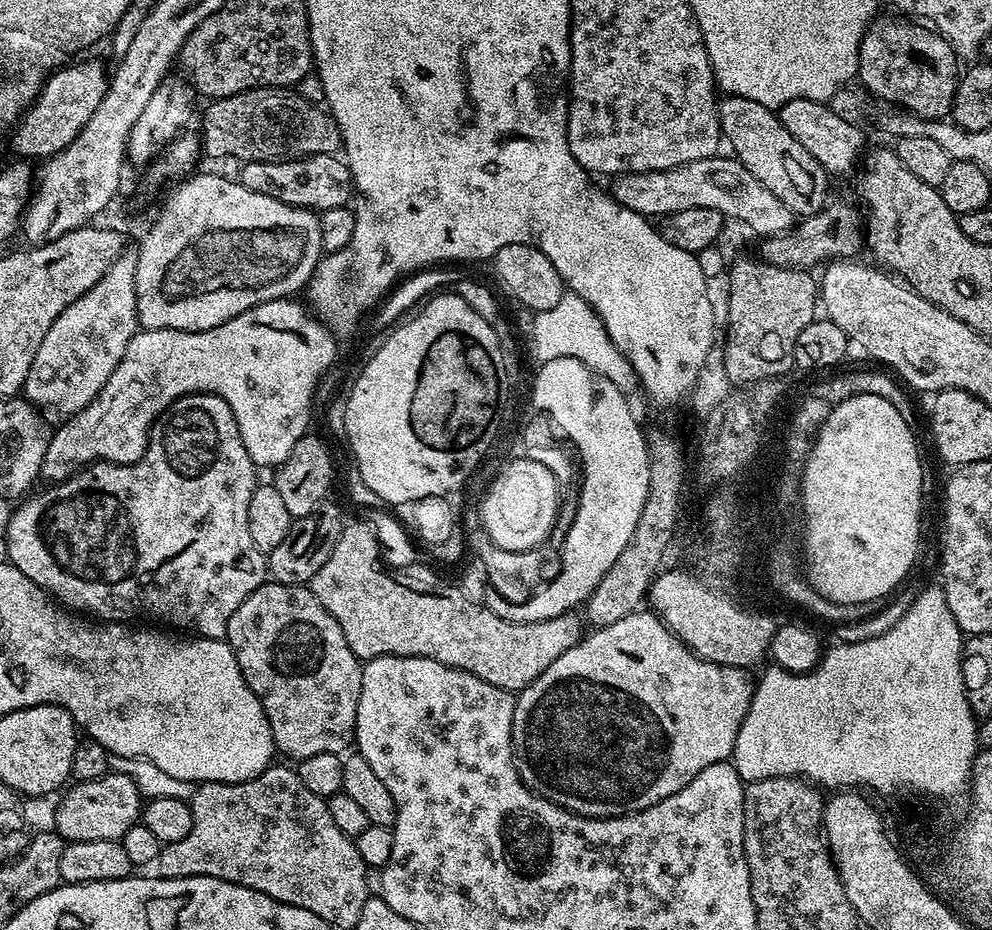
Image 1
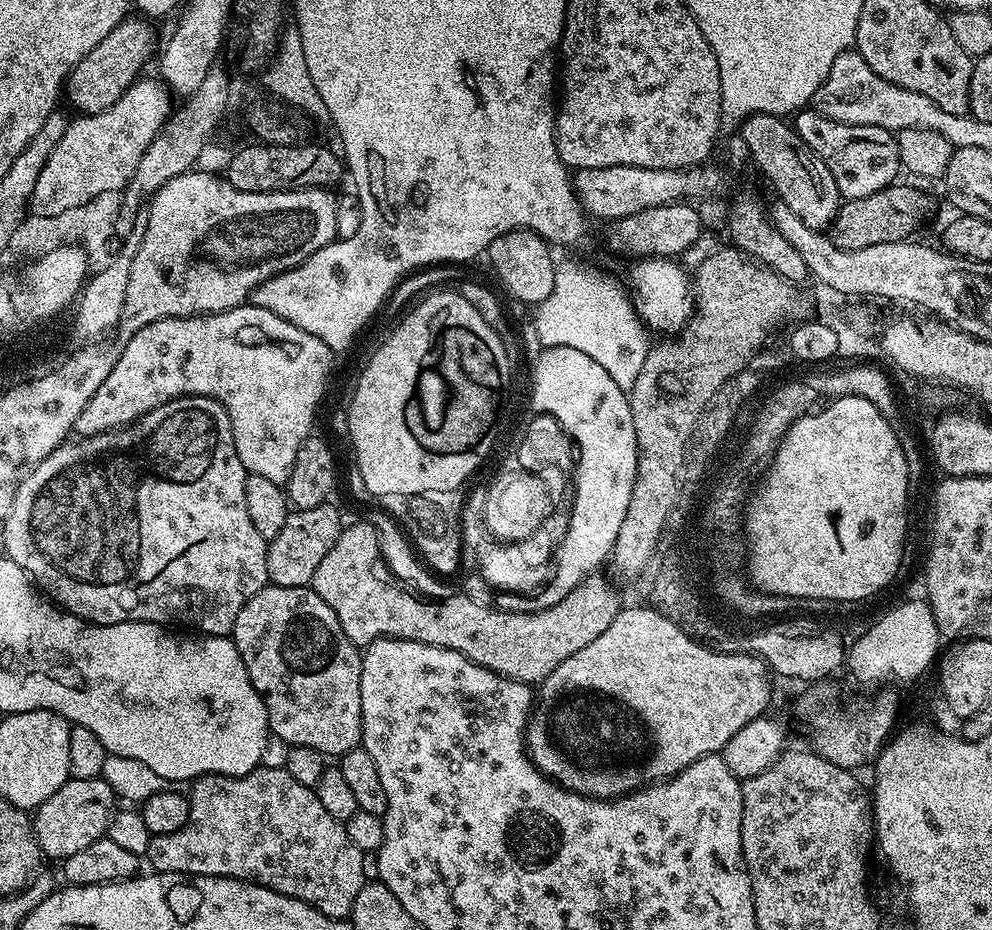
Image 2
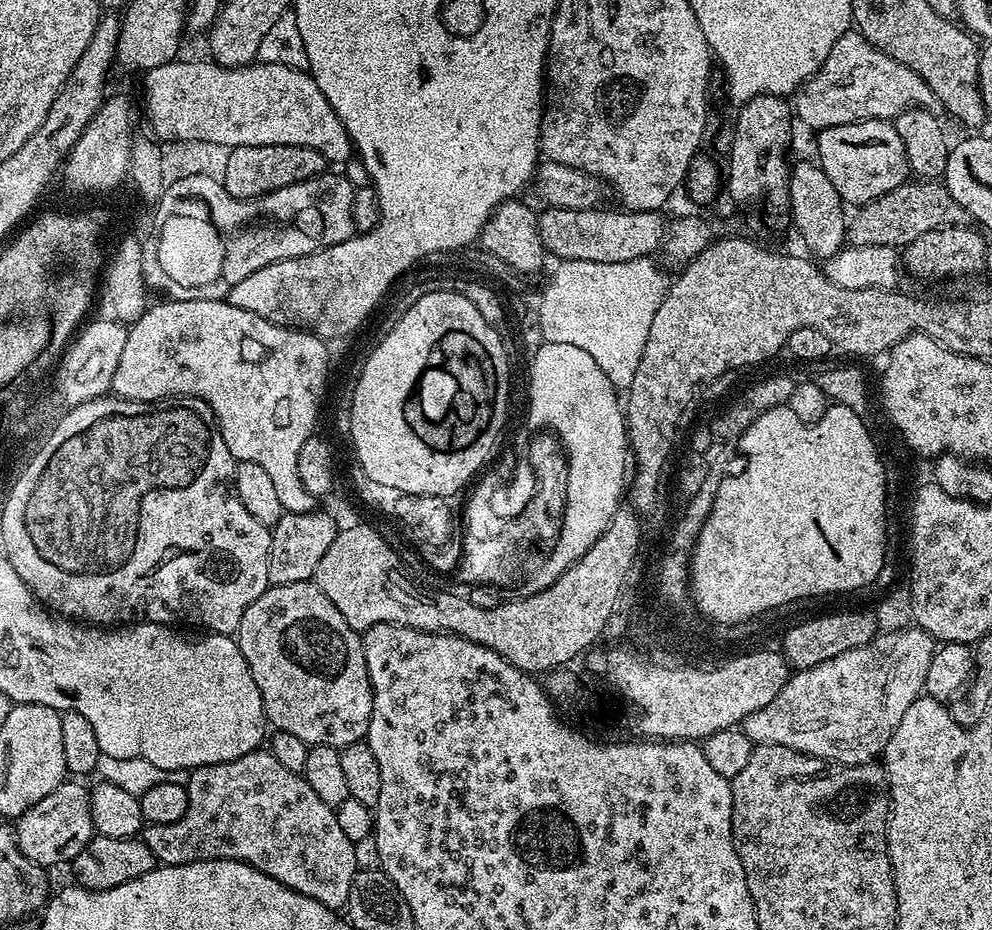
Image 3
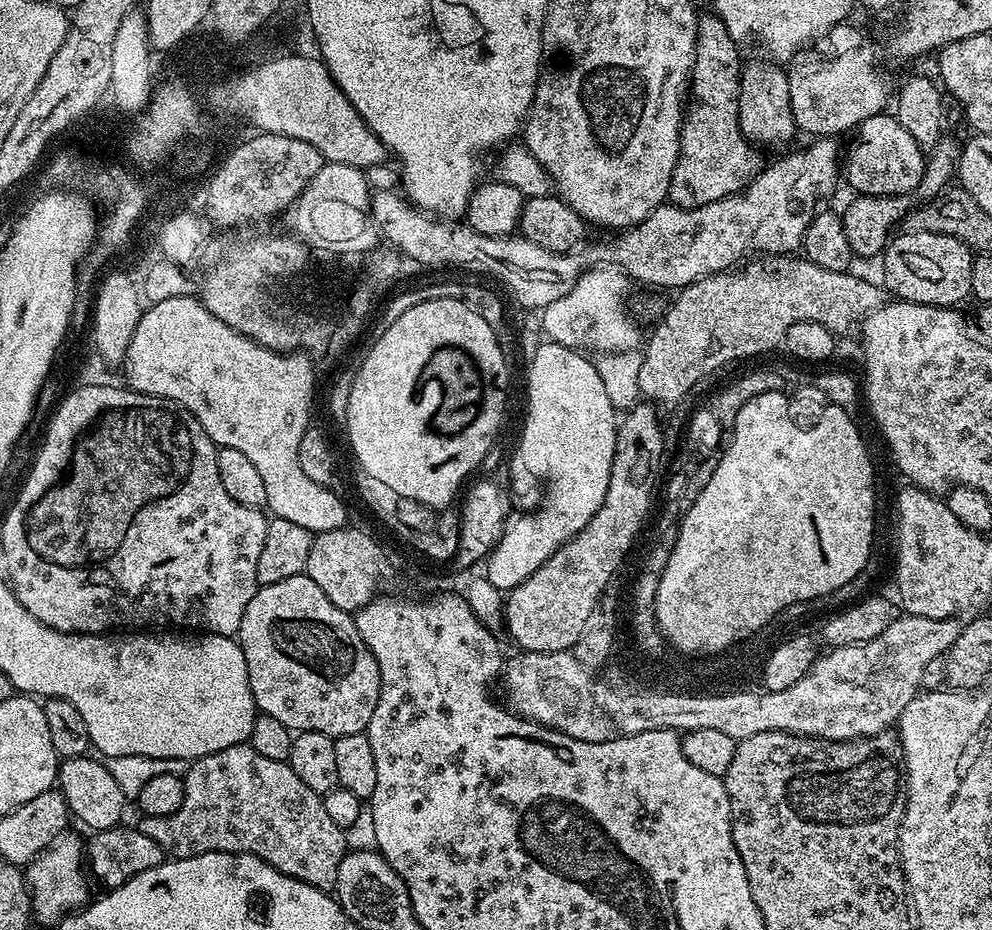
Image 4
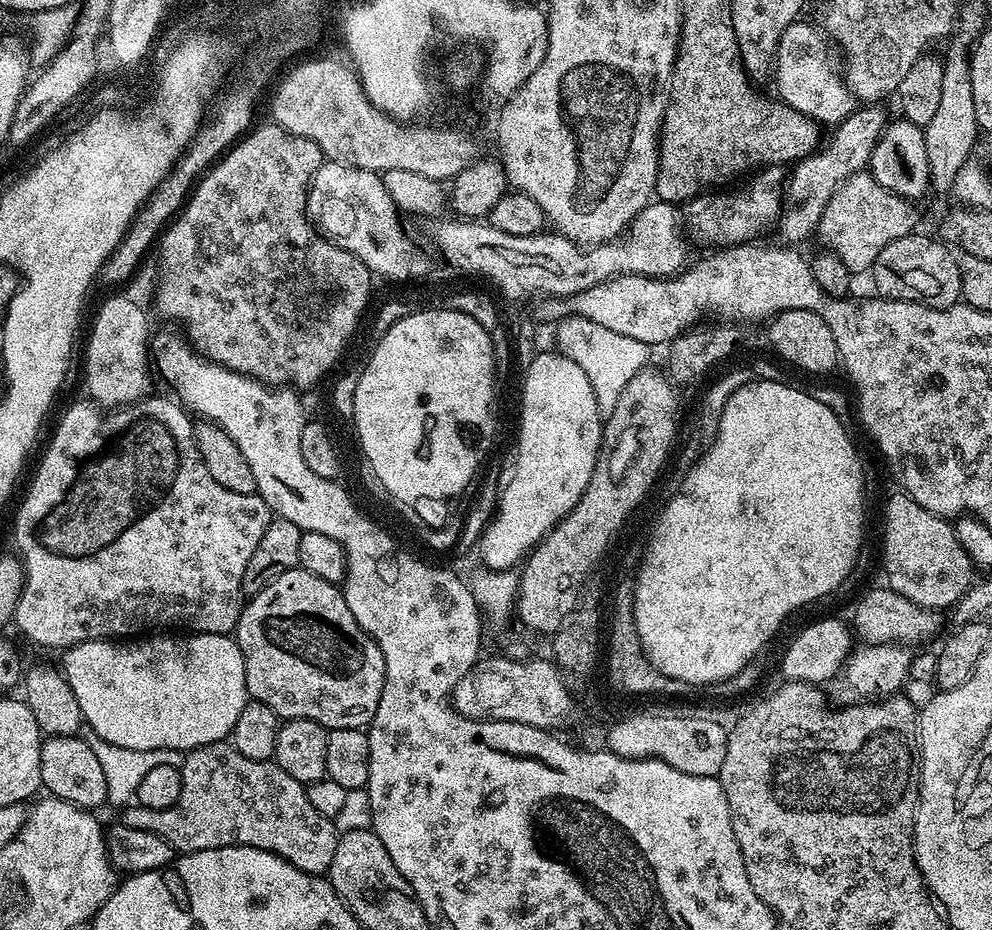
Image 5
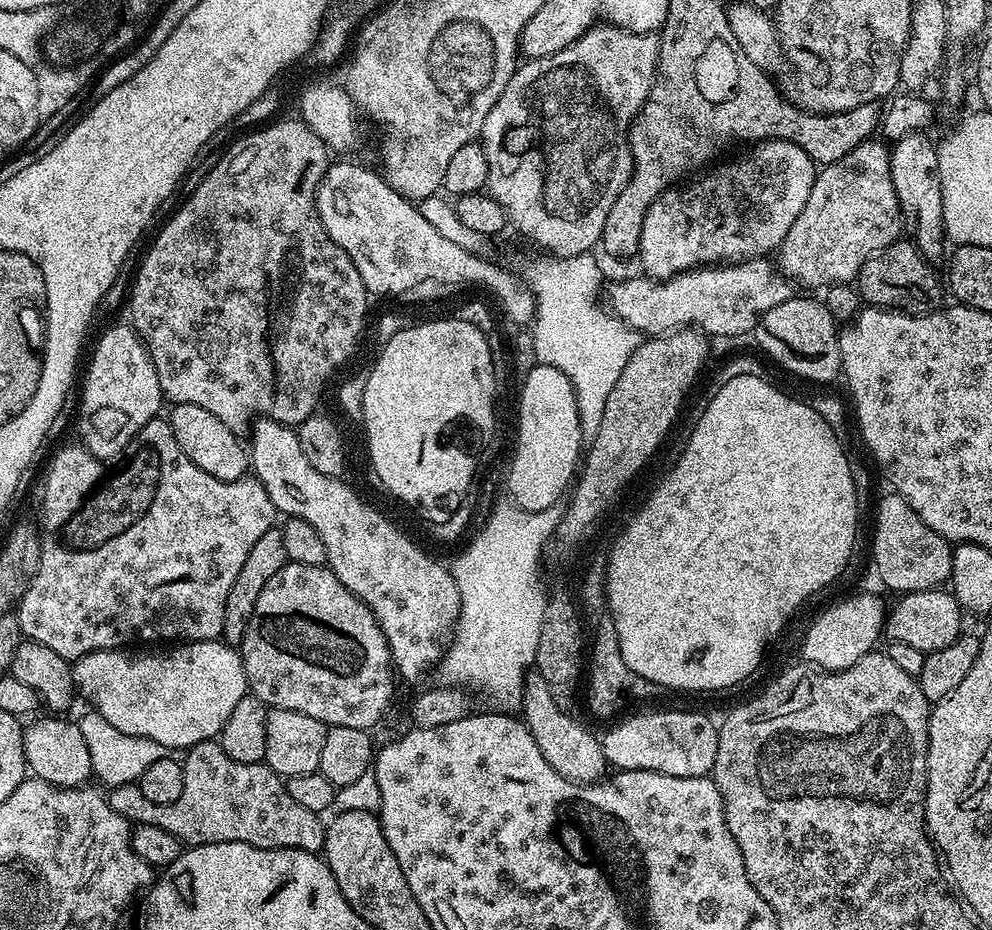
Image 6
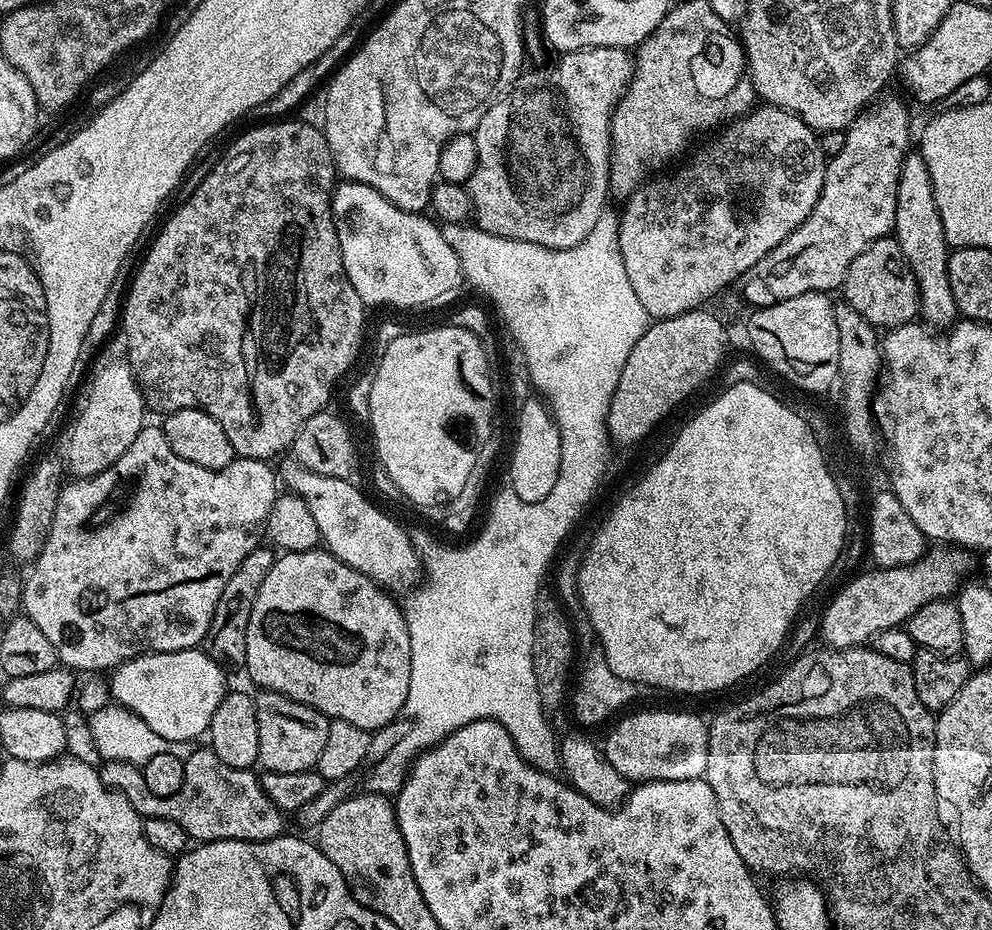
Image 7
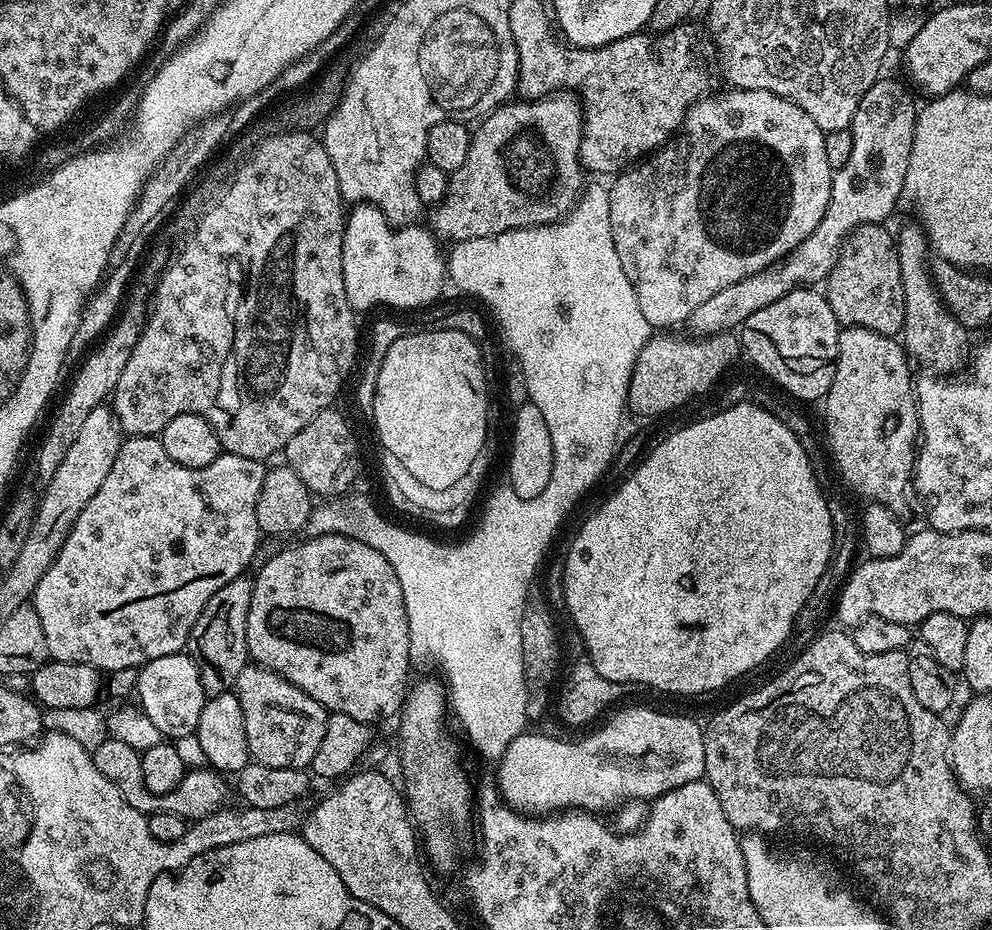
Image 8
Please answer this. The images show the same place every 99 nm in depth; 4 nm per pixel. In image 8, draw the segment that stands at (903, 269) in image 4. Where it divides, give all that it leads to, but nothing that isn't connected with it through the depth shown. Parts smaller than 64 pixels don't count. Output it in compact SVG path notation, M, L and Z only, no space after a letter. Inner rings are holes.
M864 224L844 241L844 247L840 249L840 257L837 258L826 281L826 295L830 302L830 310L834 310L840 325L849 328L865 328L874 330L878 334L899 337L904 331L902 270L898 266L896 237L886 229L884 224Z

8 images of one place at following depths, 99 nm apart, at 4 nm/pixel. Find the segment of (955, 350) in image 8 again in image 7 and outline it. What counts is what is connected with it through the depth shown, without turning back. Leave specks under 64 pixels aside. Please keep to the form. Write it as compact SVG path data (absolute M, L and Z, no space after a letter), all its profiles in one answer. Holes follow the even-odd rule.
M909 154L898 178L896 195L896 226L894 239L902 246L902 254L910 266L920 291L920 311L923 323L944 330L956 323L960 316L950 291L950 274L948 273L949 247L946 234L942 230L942 214L934 198L934 186L930 182L930 170L919 154Z

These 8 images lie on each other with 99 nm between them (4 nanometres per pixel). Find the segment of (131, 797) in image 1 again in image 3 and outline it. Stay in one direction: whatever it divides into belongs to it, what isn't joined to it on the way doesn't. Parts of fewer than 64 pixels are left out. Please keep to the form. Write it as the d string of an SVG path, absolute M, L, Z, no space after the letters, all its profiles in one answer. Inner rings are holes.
M65 782L58 786L58 790L54 790L50 794L46 794L46 798L42 798L42 802L34 802L34 806L30 806L30 810L26 810L21 816L15 817L14 820L14 831L16 835L17 846L21 848L22 854L26 856L30 860L30 862L34 862L36 864L40 864L41 867L47 870L52 870L55 864L64 864L64 866L71 865L71 862L75 856L78 854L82 854L82 846L86 846L86 842L90 842L94 835L94 829L92 826L92 811L90 810L90 802L88 801L90 792L86 787L83 788L83 783L80 782L72 782L76 784L71 784L71 782Z

